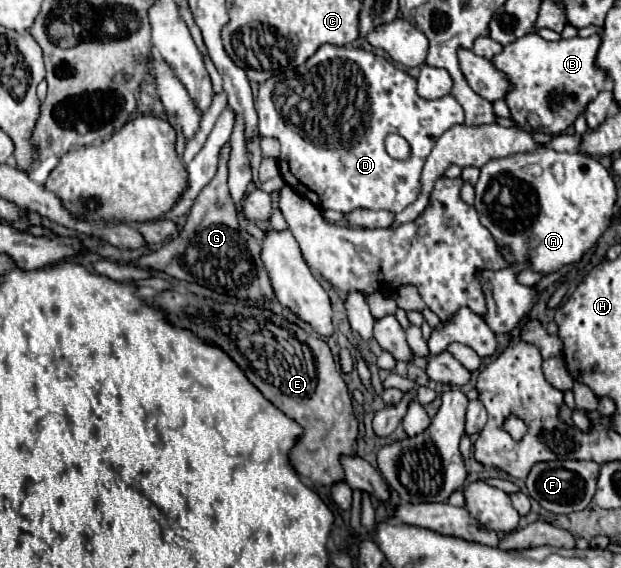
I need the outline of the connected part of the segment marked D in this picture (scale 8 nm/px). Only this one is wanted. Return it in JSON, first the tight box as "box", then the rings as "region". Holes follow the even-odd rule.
{"box":[256,45,464,213],"region":[[[322,45],[304,65],[300,65],[298,69],[294,71],[288,71],[284,75],[278,75],[278,77],[270,77],[266,83],[260,85],[258,89],[258,97],[256,97],[256,111],[258,111],[258,135],[260,137],[274,137],[280,141],[280,175],[282,179],[286,181],[286,185],[290,185],[296,193],[300,193],[302,197],[306,197],[310,203],[314,203],[318,209],[322,211],[328,211],[328,209],[336,209],[336,211],[344,211],[344,213],[350,213],[354,209],[372,209],[372,211],[378,211],[378,209],[388,209],[392,213],[400,213],[402,209],[406,209],[414,197],[418,197],[418,177],[420,177],[420,171],[422,171],[422,165],[430,153],[430,149],[434,147],[434,143],[438,141],[438,137],[448,131],[450,127],[454,125],[460,125],[464,123],[464,113],[462,113],[462,107],[458,105],[458,101],[448,95],[448,97],[442,97],[438,101],[426,101],[422,97],[418,97],[416,93],[416,79],[412,79],[406,71],[398,69],[396,65],[392,65],[388,59],[384,57],[378,57],[370,51],[364,51],[364,49],[356,49],[356,47],[336,47],[336,45]],[[388,133],[398,133],[402,135],[410,147],[412,147],[412,155],[408,161],[398,161],[398,159],[392,159],[386,149],[384,149],[384,139]]]}

